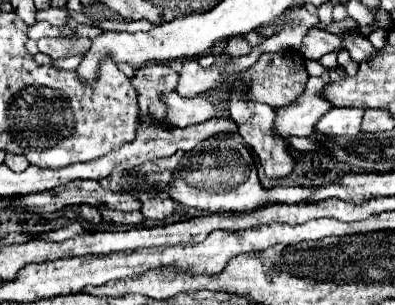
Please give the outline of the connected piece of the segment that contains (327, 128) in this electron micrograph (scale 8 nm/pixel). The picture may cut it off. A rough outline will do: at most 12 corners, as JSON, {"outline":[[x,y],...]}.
{"outline":[[331,108],[315,126],[323,138],[357,136],[363,110]]}

